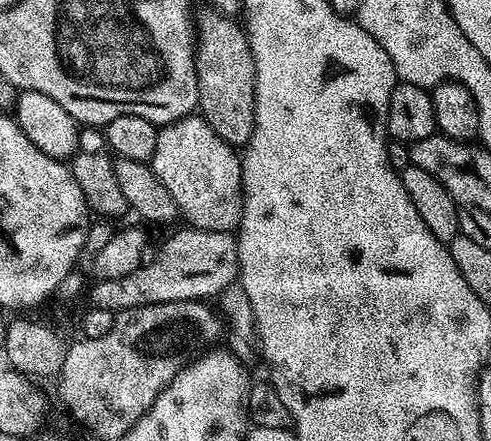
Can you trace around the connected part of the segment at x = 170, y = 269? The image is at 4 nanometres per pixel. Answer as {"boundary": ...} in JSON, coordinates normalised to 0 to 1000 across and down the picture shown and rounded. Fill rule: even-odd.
{"boundary":[[[395,512],[369,515],[326,560],[318,583],[263,624],[240,633],[206,630],[183,660],[181,689],[220,710],[310,687],[428,678],[446,669],[485,628],[485,558],[470,528],[424,524]]]}

